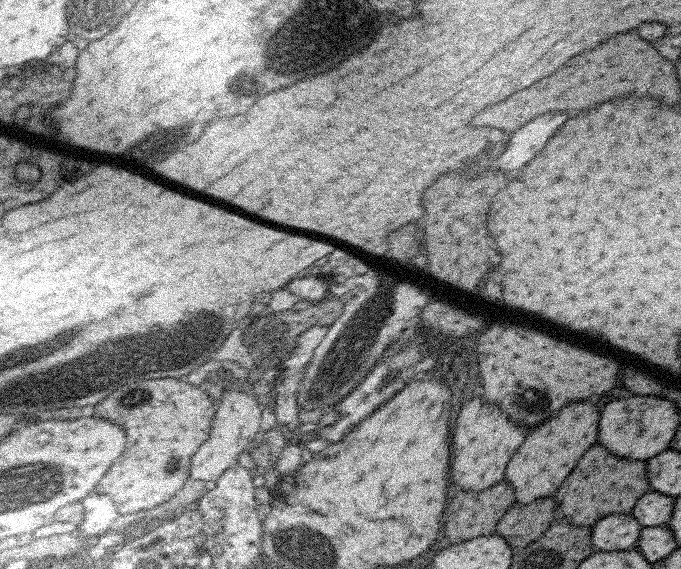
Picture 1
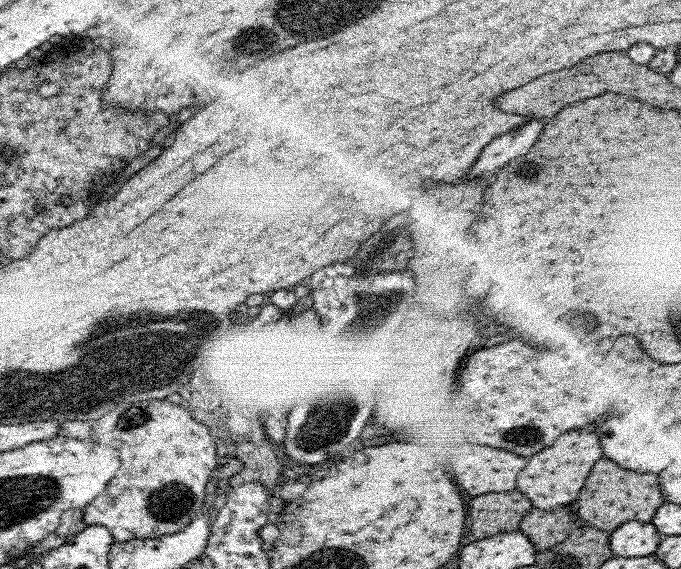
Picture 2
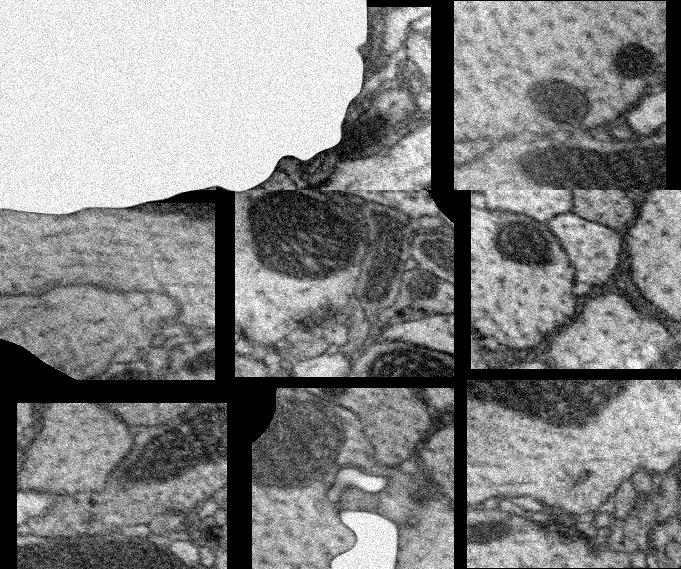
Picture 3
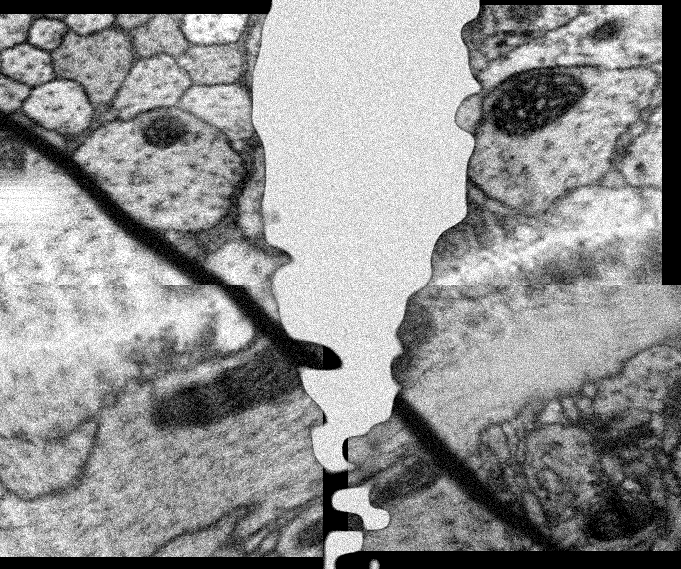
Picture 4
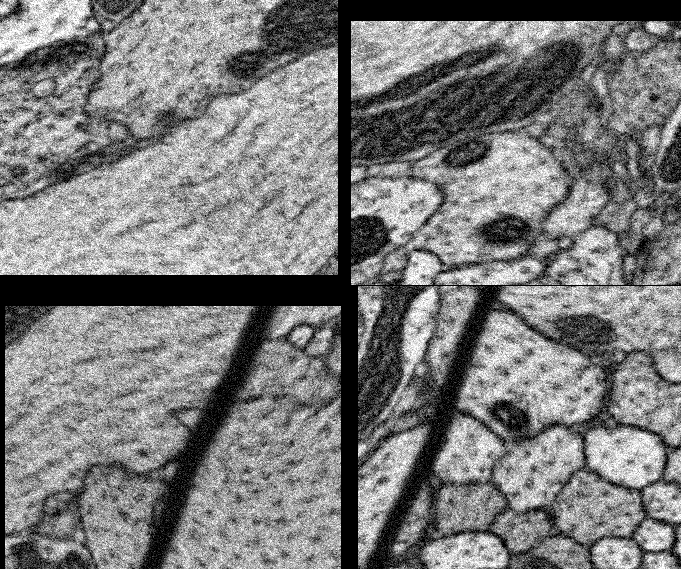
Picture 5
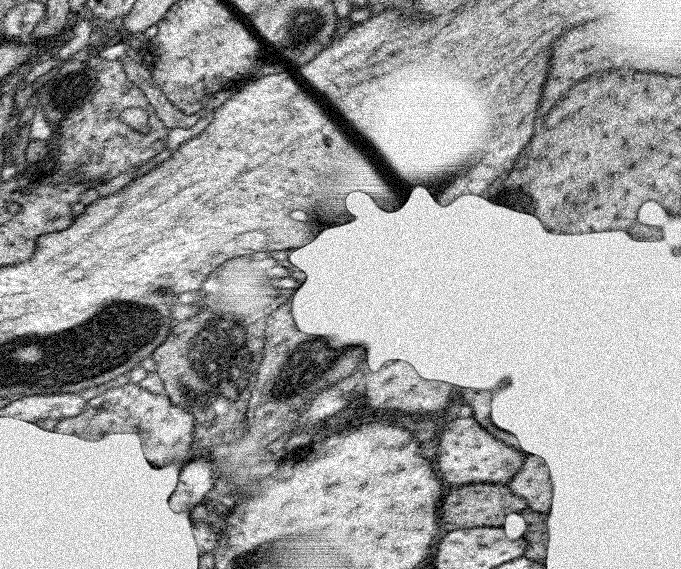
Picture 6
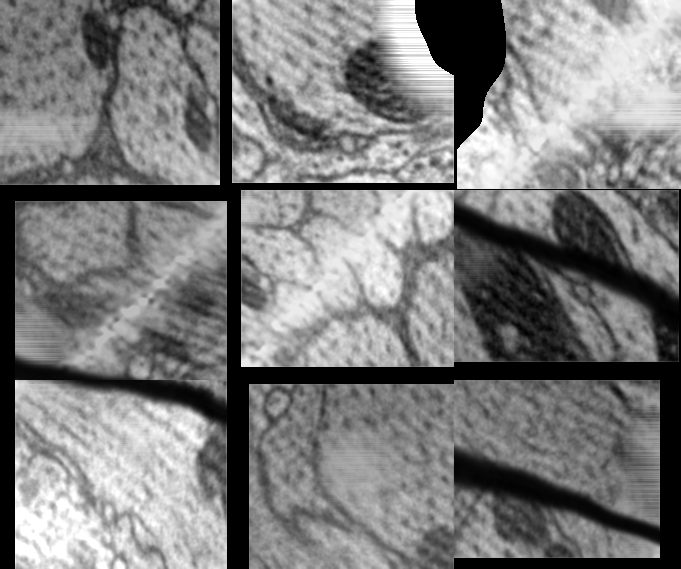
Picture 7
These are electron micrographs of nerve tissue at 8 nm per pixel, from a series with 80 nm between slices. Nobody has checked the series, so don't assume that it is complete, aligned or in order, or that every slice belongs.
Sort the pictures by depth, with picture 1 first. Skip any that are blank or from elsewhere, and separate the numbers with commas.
1, 5, 2, 7, 6, 4, 3

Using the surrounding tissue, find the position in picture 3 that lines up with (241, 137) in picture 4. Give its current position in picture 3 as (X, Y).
(585, 282)

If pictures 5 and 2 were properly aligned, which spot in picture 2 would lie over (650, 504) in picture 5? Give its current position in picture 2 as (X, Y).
(671, 487)

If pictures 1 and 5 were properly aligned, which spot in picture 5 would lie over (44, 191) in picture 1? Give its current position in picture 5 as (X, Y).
(29, 186)

